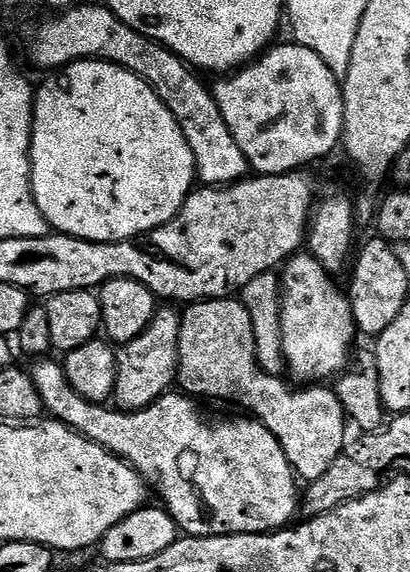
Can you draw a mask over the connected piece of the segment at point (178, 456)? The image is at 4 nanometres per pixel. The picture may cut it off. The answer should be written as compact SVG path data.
M38 359L33 362L32 367L29 366L28 372L32 383L36 383L36 391L40 391L40 399L42 400L43 410L53 420L61 421L67 425L72 431L76 431L84 439L88 439L92 443L96 443L100 447L104 447L109 453L116 457L121 457L126 464L135 469L136 472L146 482L147 486L154 487L158 485L158 493L162 496L161 504L174 517L175 523L179 530L188 537L219 537L220 535L236 535L237 533L273 533L279 529L285 529L291 524L290 517L298 517L300 513L300 481L296 476L292 464L291 454L287 453L276 435L272 435L272 431L268 431L268 427L264 427L262 422L255 421L249 416L230 417L227 421L209 421L202 414L202 409L195 398L181 392L171 391L164 394L160 399L156 399L156 403L152 403L146 409L136 409L133 411L123 411L117 407L111 407L106 403L89 401L84 399L84 395L80 395L80 391L76 391L76 387L72 387L72 383L68 383L68 375L66 374L66 366L61 360L50 361L51 359Z

